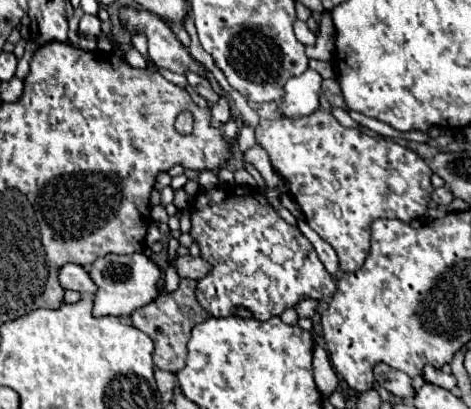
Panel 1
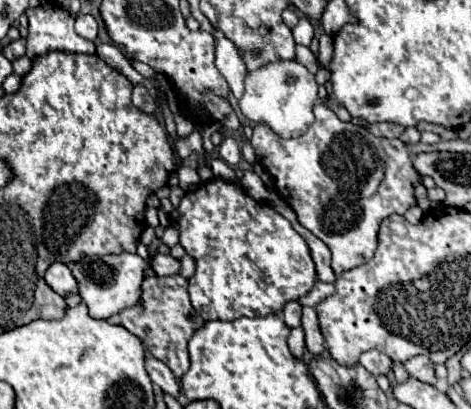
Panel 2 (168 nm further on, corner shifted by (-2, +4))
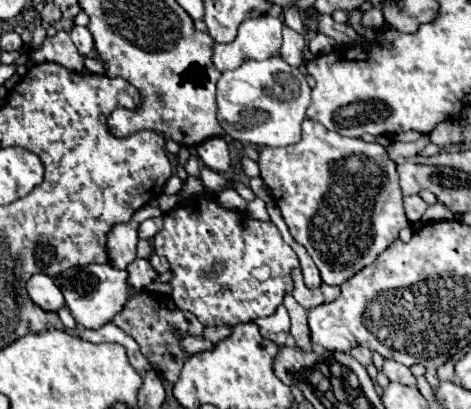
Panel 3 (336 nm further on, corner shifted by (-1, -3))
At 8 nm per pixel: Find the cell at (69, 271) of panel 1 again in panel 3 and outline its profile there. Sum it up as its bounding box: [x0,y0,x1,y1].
[26,274,64,312]

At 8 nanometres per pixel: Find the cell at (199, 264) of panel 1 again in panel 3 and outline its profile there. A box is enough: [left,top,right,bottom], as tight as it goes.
[126,258,158,288]

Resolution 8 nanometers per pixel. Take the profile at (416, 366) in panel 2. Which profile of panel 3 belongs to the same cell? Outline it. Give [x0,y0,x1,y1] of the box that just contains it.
[382,360,416,386]

